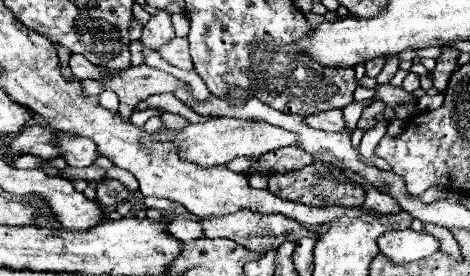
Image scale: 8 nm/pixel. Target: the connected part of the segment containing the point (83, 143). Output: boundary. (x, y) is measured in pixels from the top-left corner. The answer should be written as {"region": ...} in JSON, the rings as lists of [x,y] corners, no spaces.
{"region":[[[58,138],[56,146],[62,150],[68,166],[74,166],[74,168],[92,166],[100,156],[98,146],[90,138]]]}

